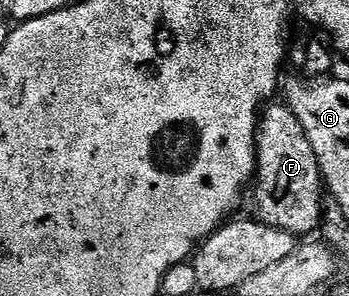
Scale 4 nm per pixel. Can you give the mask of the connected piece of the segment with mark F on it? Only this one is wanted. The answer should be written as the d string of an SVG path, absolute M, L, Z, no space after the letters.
M272 103L261 112L257 133L257 175L253 180L255 188L255 208L258 219L270 228L280 228L291 232L296 238L307 238L311 231L320 227L325 211L325 185L319 173L317 154L313 154L313 146L309 146L309 138L286 103Z

